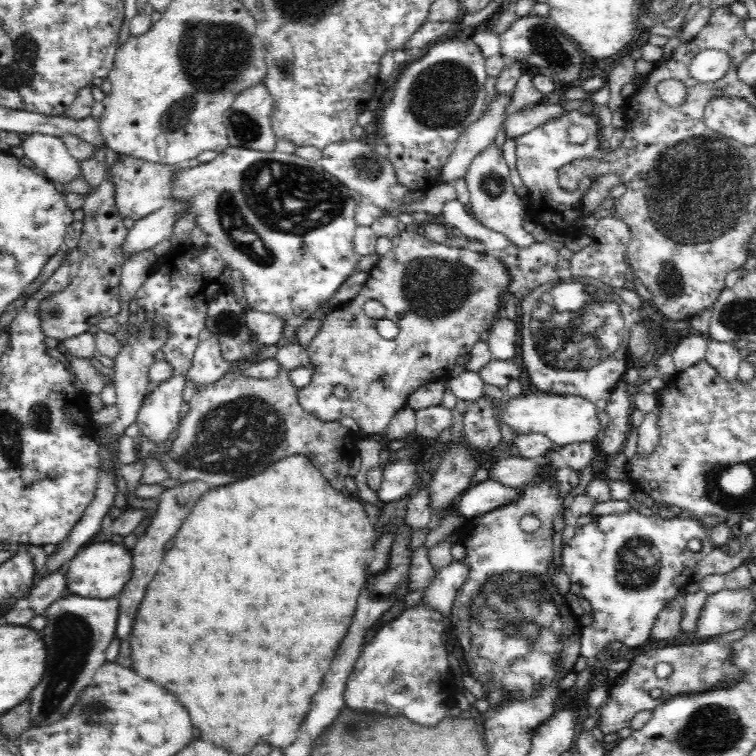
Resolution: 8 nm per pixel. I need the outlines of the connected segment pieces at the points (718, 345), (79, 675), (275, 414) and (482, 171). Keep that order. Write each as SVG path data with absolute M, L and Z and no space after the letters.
M707 336L705 359L718 371L724 381L735 381L738 378L738 367L743 357L733 343L714 340Z
M76 594L60 597L50 604L45 616L48 624L40 633L47 649L47 667L44 678L29 696L30 727L52 724L66 715L98 668L107 661L106 648L115 638L119 616L118 597L106 600Z
M280 369L271 379L246 378L240 371L226 373L214 384L200 388L189 401L189 411L180 419L177 437L163 447L150 447L157 451L155 459L161 462L171 478L180 483L200 480L208 487L222 487L264 472L270 464L284 456L303 454L315 465L336 490L345 488L350 463L359 450L352 439L352 431L337 422L327 423L304 411L298 402L299 388L290 381L290 371Z
M492 142L490 148L481 150L465 174L465 181L469 190L469 202L472 206L469 212L486 228L502 232L510 240L510 245L526 248L535 242L531 232L522 227L524 217L528 214L528 198L522 198L510 182L510 168L502 155L502 149Z

